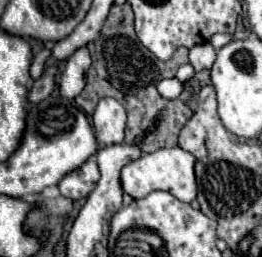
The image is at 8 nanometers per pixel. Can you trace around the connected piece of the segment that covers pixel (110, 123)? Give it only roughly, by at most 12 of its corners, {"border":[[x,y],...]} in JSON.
{"border":[[111,97],[93,113],[99,145],[123,143],[127,115]]}

